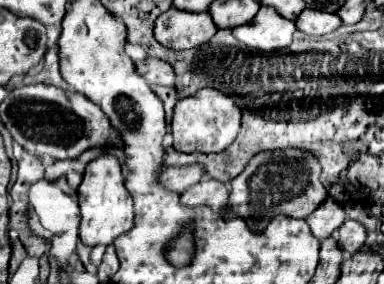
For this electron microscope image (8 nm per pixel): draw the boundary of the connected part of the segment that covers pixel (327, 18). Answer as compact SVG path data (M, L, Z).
M304 8L296 18L296 28L308 36L326 36L340 26L340 18L330 12Z

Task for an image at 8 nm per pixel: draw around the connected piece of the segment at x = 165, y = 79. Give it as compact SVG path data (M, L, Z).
M144 58L142 62L136 62L136 72L150 84L160 86L174 86L174 70L168 62L158 58Z

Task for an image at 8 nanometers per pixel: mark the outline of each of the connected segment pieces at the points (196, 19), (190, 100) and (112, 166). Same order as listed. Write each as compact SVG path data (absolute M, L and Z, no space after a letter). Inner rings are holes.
M170 8L156 20L156 40L174 50L196 48L216 34L216 24L208 12L184 12Z
M210 88L198 90L194 96L178 100L174 108L170 124L170 134L174 138L172 146L178 152L222 152L234 142L240 130L240 118L242 110L230 96L224 96L222 92Z
M102 154L100 158L92 160L86 166L82 184L78 188L78 200L80 200L80 240L88 246L94 248L98 244L108 246L112 244L118 236L134 228L134 208L132 208L132 196L124 186L122 180L122 168L120 162L114 154Z

